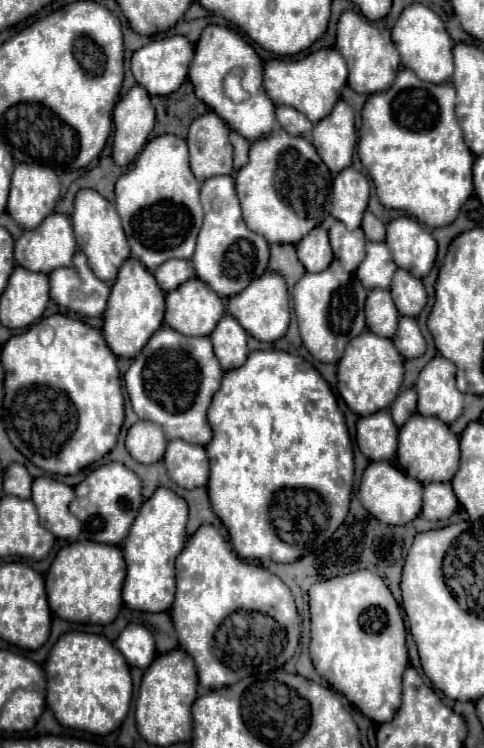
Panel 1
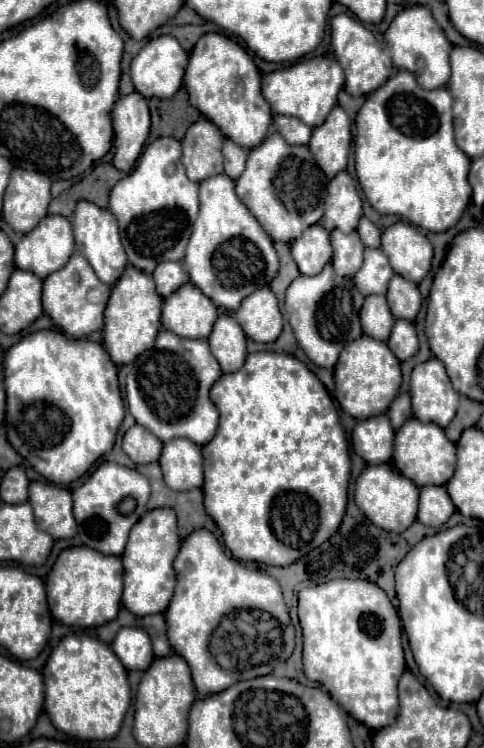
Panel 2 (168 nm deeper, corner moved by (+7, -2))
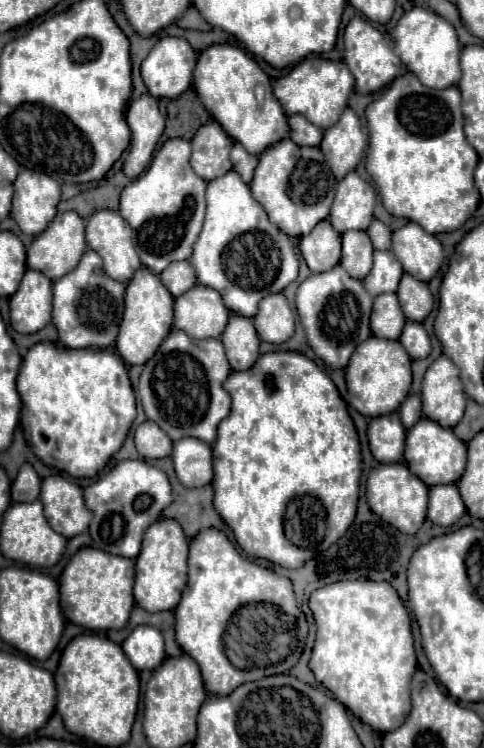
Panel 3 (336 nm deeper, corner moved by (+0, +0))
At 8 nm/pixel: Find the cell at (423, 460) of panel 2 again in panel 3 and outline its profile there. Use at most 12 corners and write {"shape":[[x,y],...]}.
{"shape":[[420,418],[404,460],[426,486],[454,484],[466,444],[450,428]]}

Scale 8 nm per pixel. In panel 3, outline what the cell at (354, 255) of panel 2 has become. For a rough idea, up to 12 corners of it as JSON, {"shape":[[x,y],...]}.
{"shape":[[366,232],[342,234],[342,268],[364,280],[374,246]]}

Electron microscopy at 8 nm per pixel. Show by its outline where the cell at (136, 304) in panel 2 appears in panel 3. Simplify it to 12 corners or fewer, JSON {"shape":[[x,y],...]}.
{"shape":[[136,270],[116,350],[146,364],[172,328],[174,296]]}

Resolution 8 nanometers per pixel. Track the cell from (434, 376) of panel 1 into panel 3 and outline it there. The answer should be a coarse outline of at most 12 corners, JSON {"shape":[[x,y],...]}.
{"shape":[[450,358],[432,362],[422,380],[424,416],[454,428],[466,408]]}

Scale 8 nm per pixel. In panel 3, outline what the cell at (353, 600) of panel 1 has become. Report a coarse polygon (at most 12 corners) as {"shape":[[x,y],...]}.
{"shape":[[388,582],[310,596],[310,670],[378,732],[410,714],[410,616]]}

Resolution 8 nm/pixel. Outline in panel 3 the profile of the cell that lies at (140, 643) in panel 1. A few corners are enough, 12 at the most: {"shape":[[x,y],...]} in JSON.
{"shape":[[138,626],[122,644],[136,670],[156,670],[164,638],[154,626]]}

